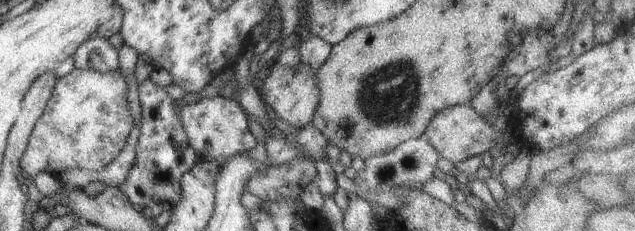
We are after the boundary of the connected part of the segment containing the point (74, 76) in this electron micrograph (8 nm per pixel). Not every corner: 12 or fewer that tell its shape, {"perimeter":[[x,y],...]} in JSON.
{"perimeter":[[73,69],[19,160],[102,170],[135,125],[121,69]]}

